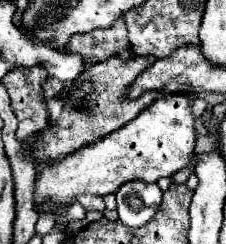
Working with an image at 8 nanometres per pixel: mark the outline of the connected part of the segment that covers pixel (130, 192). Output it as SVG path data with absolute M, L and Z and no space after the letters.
M127 182L117 190L117 214L125 226L137 228L147 224L161 204L161 190L157 184Z

